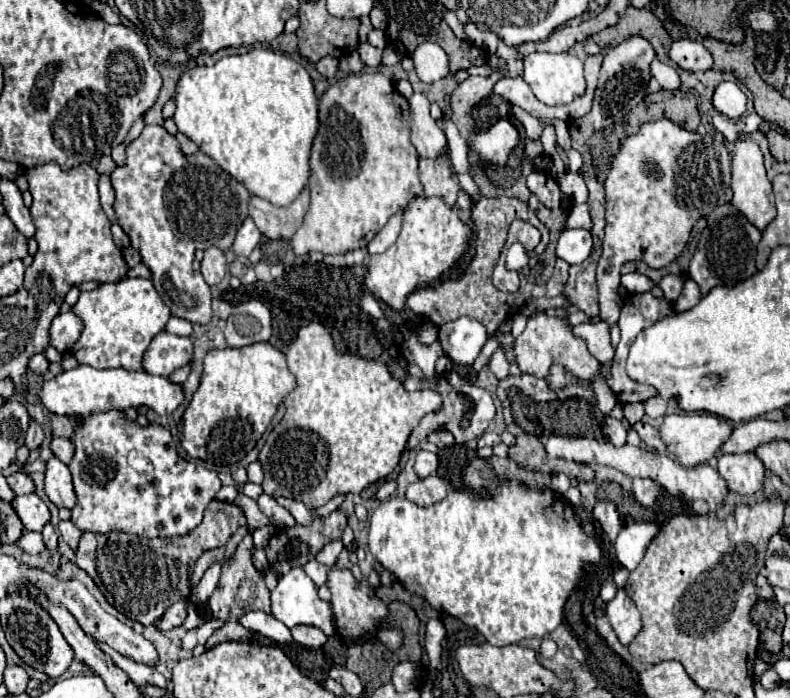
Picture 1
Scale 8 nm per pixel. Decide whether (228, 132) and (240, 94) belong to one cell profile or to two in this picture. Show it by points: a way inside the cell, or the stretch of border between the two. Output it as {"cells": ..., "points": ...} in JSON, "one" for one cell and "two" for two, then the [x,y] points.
{"cells":"one","points":[[235,124]]}

